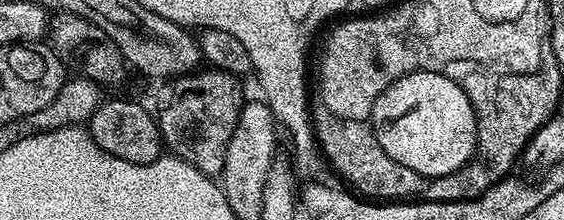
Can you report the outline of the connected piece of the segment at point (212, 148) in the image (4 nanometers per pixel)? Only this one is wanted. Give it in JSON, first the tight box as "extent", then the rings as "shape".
{"extent":[156,69,244,177],"shape":[[[199,69],[189,75],[179,75],[167,82],[158,99],[156,118],[158,128],[162,130],[162,141],[169,154],[188,161],[196,169],[200,169],[211,177],[221,176],[224,165],[224,153],[228,149],[228,141],[232,137],[232,129],[236,129],[236,121],[240,117],[240,109],[244,102],[242,91],[238,88],[239,80],[226,71],[217,69]]]}

